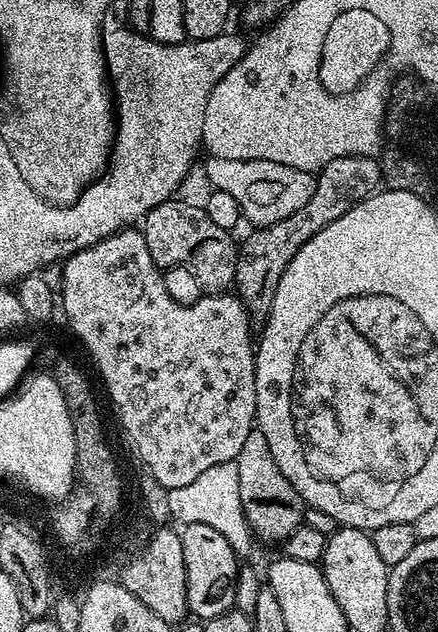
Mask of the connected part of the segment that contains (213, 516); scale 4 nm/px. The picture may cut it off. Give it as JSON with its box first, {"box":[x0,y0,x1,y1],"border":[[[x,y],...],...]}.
{"box":[168,461,256,552],"border":[[[234,461],[216,464],[216,468],[208,468],[201,476],[196,476],[192,484],[184,484],[184,488],[172,488],[168,494],[170,518],[178,524],[208,524],[216,528],[228,544],[239,552],[250,550],[256,545],[253,530],[242,514],[240,504],[240,475],[236,473]]]}

